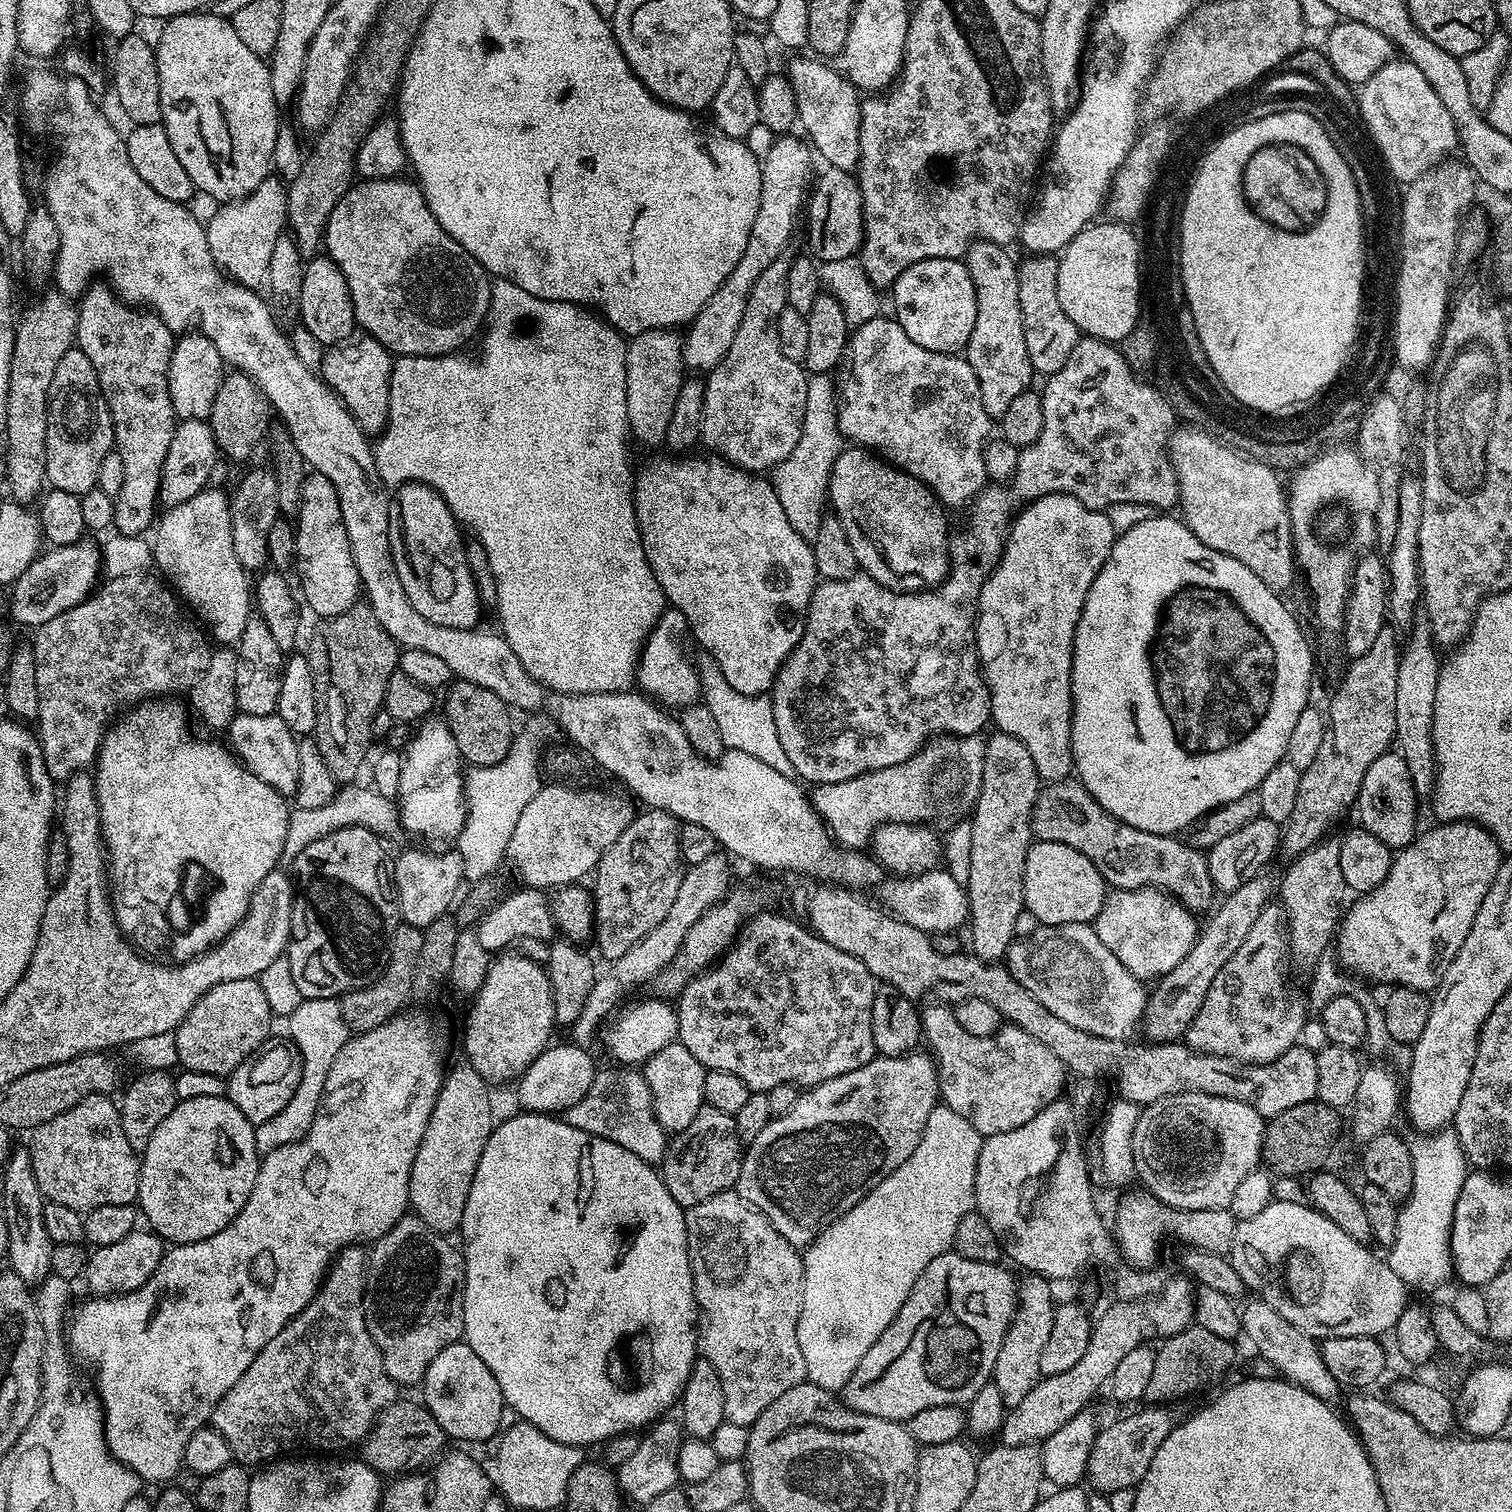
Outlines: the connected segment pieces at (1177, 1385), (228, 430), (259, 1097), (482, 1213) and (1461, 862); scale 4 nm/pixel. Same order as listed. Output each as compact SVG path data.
M1189 1326L1178 1334L1169 1336L1156 1348L1154 1358L1154 1374L1150 1374L1150 1383L1144 1391L1144 1400L1152 1406L1172 1406L1175 1400L1184 1400L1187 1396L1196 1396L1216 1384L1228 1372L1228 1367L1236 1360L1237 1345L1226 1338L1218 1338L1218 1334L1210 1334L1210 1330L1202 1330L1199 1326Z
M229 371L214 398L214 410L210 410L207 422L216 439L216 447L232 460L244 460L260 443L265 443L274 420L274 409L264 396L264 391L245 372Z
M292 1042L271 1044L255 1059L243 1060L227 1077L227 1098L232 1100L234 1106L238 1106L238 1110L242 1110L242 1114L246 1114L253 1126L274 1118L274 1114L278 1114L278 1110L282 1110L282 1106L290 1102L298 1088L299 1079L302 1078L303 1062L296 1045Z
M521 1111L520 1116L512 1116L509 1120L502 1119L495 1125L486 1142L485 1150L478 1161L477 1169L474 1172L473 1182L470 1185L469 1197L466 1198L465 1213L462 1214L461 1224L458 1229L458 1236L464 1239L464 1248L462 1244L462 1259L464 1262L464 1334L463 1339L486 1362L492 1375L492 1383L502 1390L502 1398L509 1409L517 1412L519 1419L525 1424L532 1424L546 1438L554 1438L554 1442L563 1444L575 1444L585 1446L584 1444L603 1445L612 1439L613 1436L622 1436L635 1433L637 1430L647 1429L656 1423L665 1414L677 1407L680 1395L684 1393L686 1382L690 1378L690 1370L694 1362L698 1359L698 1309L696 1306L696 1295L694 1294L694 1282L692 1281L692 1267L688 1257L688 1235L686 1234L686 1222L684 1221L685 1209L681 1208L674 1198L670 1198L670 1190L662 1182L659 1171L653 1165L646 1163L638 1154L630 1154L626 1146L618 1146L618 1142L606 1142L606 1138L598 1138L594 1134L586 1134L586 1130L578 1130L570 1126L562 1118L557 1118L552 1114L543 1112Z
M1440 822L1435 826L1437 828L1429 832L1421 831L1407 848L1399 849L1393 855L1386 878L1347 905L1334 937L1334 952L1342 969L1365 981L1377 980L1387 986L1416 988L1426 993L1431 993L1442 982L1446 966L1454 962L1454 954L1458 954L1462 942L1466 942L1466 934L1470 934L1470 926L1474 926L1474 914L1478 914L1478 906L1482 906L1482 898L1486 898L1498 874L1502 849L1477 824Z

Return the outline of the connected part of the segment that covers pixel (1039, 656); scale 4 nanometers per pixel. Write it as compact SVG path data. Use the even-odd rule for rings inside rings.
M1050 494L1043 496L1041 500L1033 500L1031 504L1021 507L1018 515L1013 519L1012 527L1008 529L1008 540L1004 543L1004 554L996 563L996 568L988 576L988 581L982 586L980 591L980 603L986 609L989 608L994 615L1000 616L1004 623L1004 649L992 660L992 665L987 665L986 679L988 681L988 693L990 694L990 706L992 707L991 723L999 731L1006 734L1014 734L1026 750L1030 750L1030 758L1034 758L1034 770L1038 770L1041 781L1051 782L1053 780L1067 780L1073 775L1072 767L1072 714L1074 711L1074 697L1072 694L1072 655L1076 647L1074 646L1074 634L1078 626L1078 618L1082 614L1082 606L1086 602L1086 594L1098 578L1106 558L1110 558L1110 550L1116 542L1118 533L1110 524L1110 519L1104 510L1098 508L1088 508L1078 498L1067 496L1066 494Z

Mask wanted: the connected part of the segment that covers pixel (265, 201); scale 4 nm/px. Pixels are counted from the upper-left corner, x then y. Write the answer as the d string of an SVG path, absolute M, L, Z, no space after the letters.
M280 178L264 180L244 199L224 202L209 220L206 220L206 238L217 264L231 279L253 290L267 281L270 253L274 242L285 235L288 222L288 189Z

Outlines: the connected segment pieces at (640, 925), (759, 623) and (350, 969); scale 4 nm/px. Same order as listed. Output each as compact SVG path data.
M650 808L641 811L632 819L630 826L622 830L618 842L614 842L614 846L610 846L610 850L606 850L606 854L602 854L602 858L596 863L594 943L600 947L605 961L621 958L622 954L626 954L632 946L650 934L669 913L686 869L684 860L680 857L680 825L681 821L666 810Z
M675 455L660 456L652 460L644 469L637 471L632 485L632 501L636 511L636 521L640 531L642 550L646 554L646 562L650 562L650 570L658 582L658 586L664 592L665 601L671 607L677 608L685 615L688 623L687 631L705 648L712 663L726 674L726 682L738 690L738 694L747 696L762 696L771 689L776 681L776 672L782 666L782 662L794 650L794 646L802 638L804 629L804 615L808 613L808 603L812 597L812 591L816 588L818 577L816 563L809 541L802 538L790 526L786 513L782 511L782 502L778 502L778 494L772 489L771 479L760 474L753 474L736 464L729 464L723 458L712 458L709 464L699 464L696 460L675 460Z
M350 826L349 828L343 828L342 830L334 830L334 834L326 834L326 838L312 838L309 839L308 845L303 845L300 848L300 853L290 863L290 875L294 881L294 895L292 898L292 938L288 942L286 949L286 955L290 962L291 973L294 974L295 985L298 986L298 990L301 992L303 999L330 999L332 997L339 998L346 992L352 992L356 988L364 988L368 984L372 984L375 980L380 977L384 972L384 967L388 965L388 944L392 941L392 936L396 933L396 925L401 923L400 919L400 906L396 902L396 893L394 891L394 881L390 875L390 856L384 853L385 841L381 837L375 836L370 830L366 830L362 826Z

